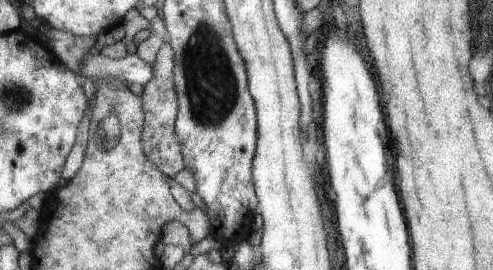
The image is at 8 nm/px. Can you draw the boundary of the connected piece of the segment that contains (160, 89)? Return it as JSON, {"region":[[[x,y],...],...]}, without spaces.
{"region":[[[170,41],[162,46],[153,63],[154,77],[144,86],[142,92],[145,105],[145,132],[143,142],[146,155],[171,178],[182,171],[187,163],[183,154],[183,145],[176,131],[179,114],[179,97],[175,84],[175,51]]]}

